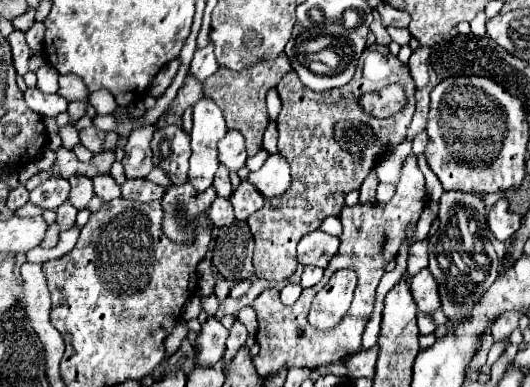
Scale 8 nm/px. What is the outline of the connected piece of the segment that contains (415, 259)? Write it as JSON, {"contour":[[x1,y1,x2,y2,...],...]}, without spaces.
{"contour":[[426,240,416,242,410,248,410,252,408,252,408,272,410,272,410,276,418,274,422,268,428,266,428,252,426,252,426,248,428,248]]}

